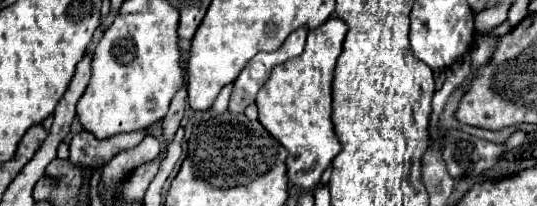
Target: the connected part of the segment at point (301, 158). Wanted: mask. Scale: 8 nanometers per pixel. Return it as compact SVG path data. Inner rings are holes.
M329 18L319 28L309 30L307 44L301 56L287 60L271 70L269 80L257 92L255 104L259 110L259 122L267 132L277 138L289 152L287 176L295 186L313 190L319 184L323 170L339 152L339 140L331 122L331 82L337 58L343 50L343 38L347 24L339 18Z

